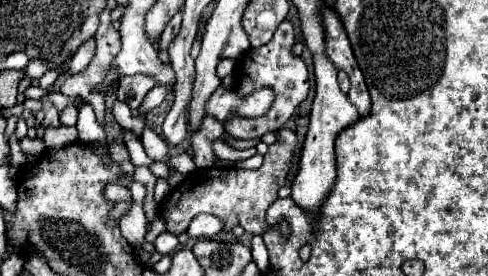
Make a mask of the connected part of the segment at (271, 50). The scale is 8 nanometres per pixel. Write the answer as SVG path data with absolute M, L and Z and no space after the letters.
M283 21L279 25L279 29L275 31L273 39L269 41L269 45L251 49L249 53L243 55L243 59L237 61L235 65L235 91L239 93L239 97L247 97L251 93L255 93L257 89L269 87L275 93L275 101L271 103L271 107L267 109L267 113L263 117L237 117L231 115L229 121L225 123L227 133L233 139L257 139L269 131L277 131L295 111L295 107L307 97L309 93L309 77L307 77L307 65L303 63L301 57L295 57L291 53L291 47L295 43L295 29L289 21Z

